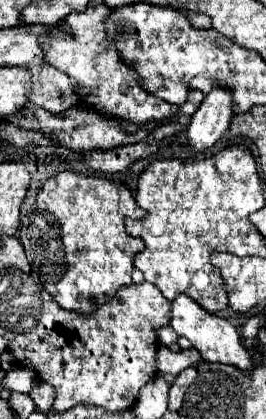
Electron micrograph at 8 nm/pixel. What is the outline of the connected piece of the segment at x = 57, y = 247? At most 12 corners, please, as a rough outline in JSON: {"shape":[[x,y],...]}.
{"shape":[[44,183],[18,237],[62,309],[132,285],[144,219],[122,183]]}

